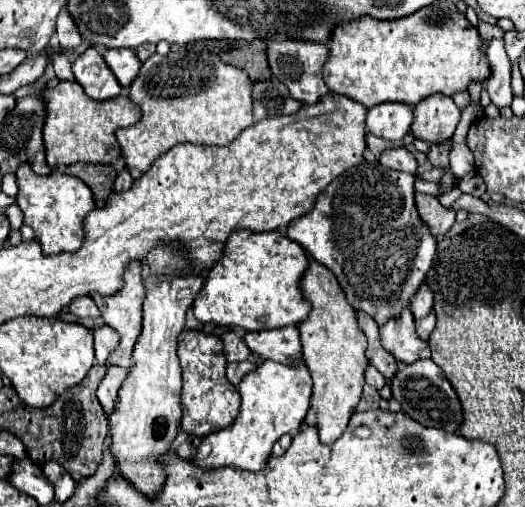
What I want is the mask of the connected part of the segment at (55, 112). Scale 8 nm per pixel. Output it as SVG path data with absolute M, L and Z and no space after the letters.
M60 81L54 89L42 91L42 101L46 105L44 117L44 149L50 167L68 167L72 163L110 163L120 155L114 131L124 125L134 125L140 119L140 109L132 105L126 95L118 95L110 101L90 99L80 83Z

